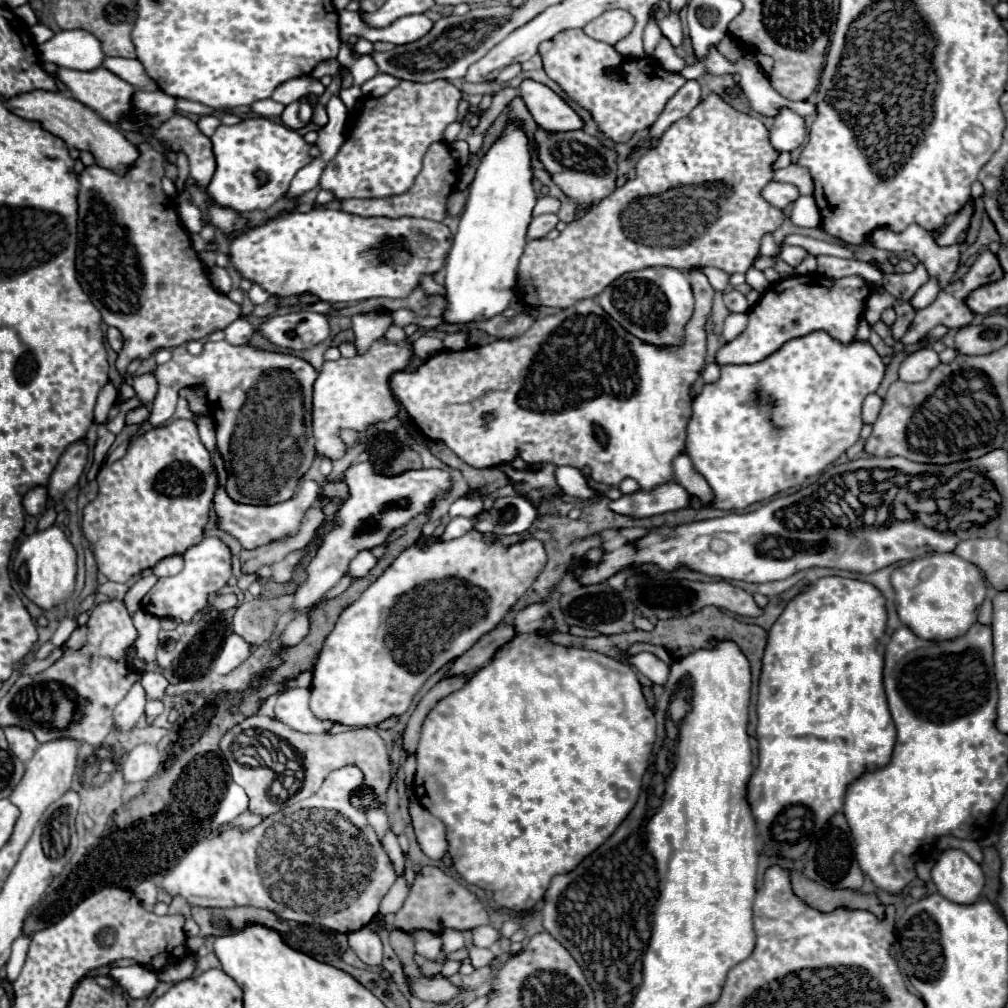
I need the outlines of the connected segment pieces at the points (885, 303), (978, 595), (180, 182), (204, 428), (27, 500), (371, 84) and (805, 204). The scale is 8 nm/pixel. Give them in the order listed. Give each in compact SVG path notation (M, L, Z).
M884 288L872 290L867 302L863 318L872 327L886 308L893 307L896 300L892 295L885 291Z
M934 553L898 567L892 573L892 587L902 623L922 639L948 639L966 633L976 623L978 607L988 593L980 569L956 553Z
M183 152L177 154L176 164L178 167L178 178L175 182L175 187L179 193L184 187L184 181L189 176L189 163L186 155Z
M198 415L196 419L198 431L200 431L200 439L204 443L204 447L208 449L210 457L212 457L212 465L214 465L214 445L216 445L216 437L214 437L214 421L208 415Z
M36 487L36 489L30 489L24 499L22 499L22 505L24 505L24 511L28 515L40 515L46 507L46 501L48 501L48 495L46 495L46 489L44 487Z
M378 73L376 77L372 77L370 81L366 81L362 85L362 93L366 97L382 97L388 91L392 91L400 81L396 81L396 77L388 77L386 73Z
M800 197L792 209L792 223L798 227L818 227L820 225L820 209L814 197Z

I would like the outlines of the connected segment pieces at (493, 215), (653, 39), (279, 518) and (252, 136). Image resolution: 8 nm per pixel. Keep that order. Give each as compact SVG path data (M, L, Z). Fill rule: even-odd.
M508 125L504 133L496 139L490 151L482 157L474 181L468 189L468 201L454 235L452 249L446 259L446 279L444 279L444 301L446 307L442 311L444 323L470 323L470 321L486 321L494 315L500 315L508 309L512 297L518 291L518 261L526 245L526 229L532 221L532 209L536 203L536 195L532 189L532 169L530 169L530 145L520 129L520 125Z
M652 7L652 15L644 27L644 35L642 35L642 41L644 41L644 51L648 55L652 55L652 51L656 49L656 45L660 43L662 39L662 33L660 33L660 27L658 27L658 21L664 19L664 11L660 7Z
M302 479L300 481L300 491L294 495L294 499L288 499L284 503L278 505L268 505L268 507L254 507L254 505L236 505L224 491L224 487L218 483L216 491L214 491L214 513L216 513L216 527L230 533L234 539L240 541L240 545L244 549L252 549L252 547L260 547L260 545L268 545L274 539L284 539L290 535L296 535L300 529L300 523L306 515L306 511L314 505L314 501L318 499L318 487L314 481Z
M248 117L246 121L232 127L218 125L210 141L216 159L216 171L206 187L208 197L212 197L212 201L222 207L236 209L238 213L272 207L288 191L296 171L312 161L308 155L310 145L296 129L266 117ZM260 171L268 177L266 185L260 185L256 177Z

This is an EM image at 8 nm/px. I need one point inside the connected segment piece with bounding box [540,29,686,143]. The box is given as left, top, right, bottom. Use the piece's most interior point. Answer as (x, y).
(628, 98)

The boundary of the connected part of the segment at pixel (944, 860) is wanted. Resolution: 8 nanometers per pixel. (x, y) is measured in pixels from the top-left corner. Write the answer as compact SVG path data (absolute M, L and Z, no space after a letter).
M962 849L942 851L932 867L932 881L940 895L954 903L972 903L980 897L984 887L984 873L980 865Z

